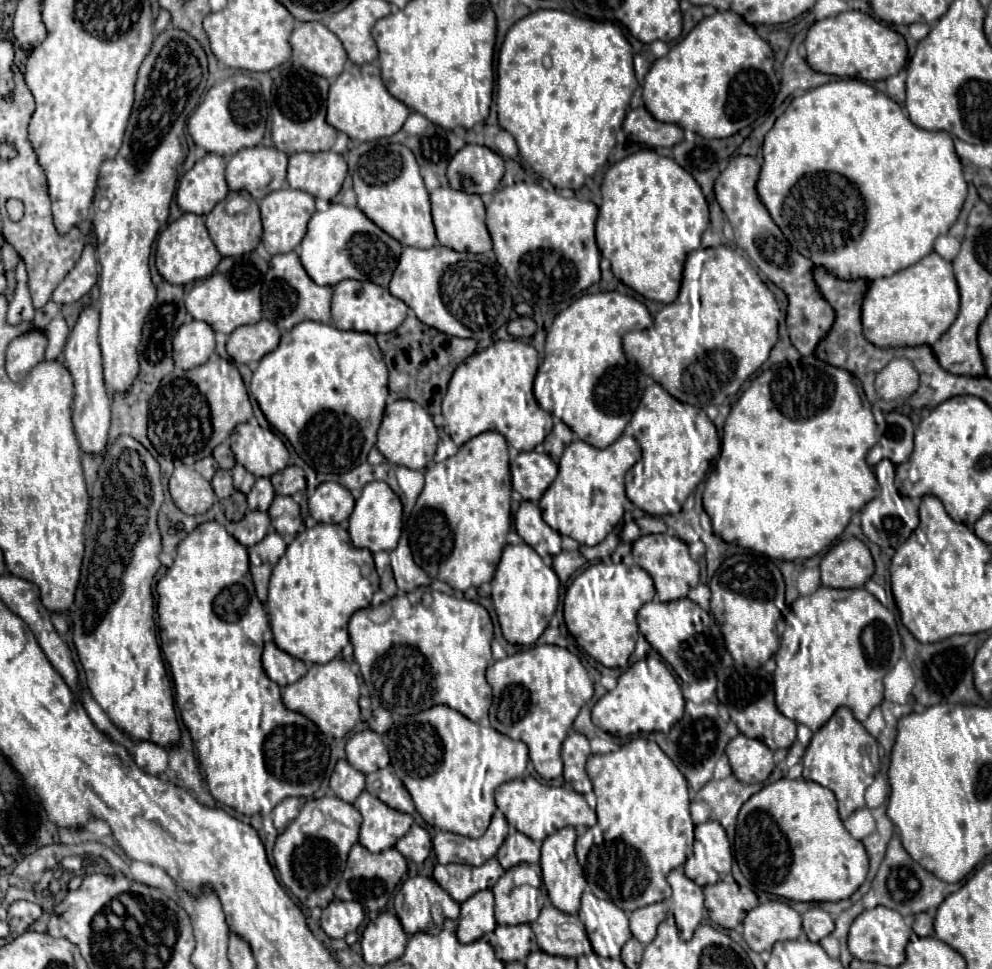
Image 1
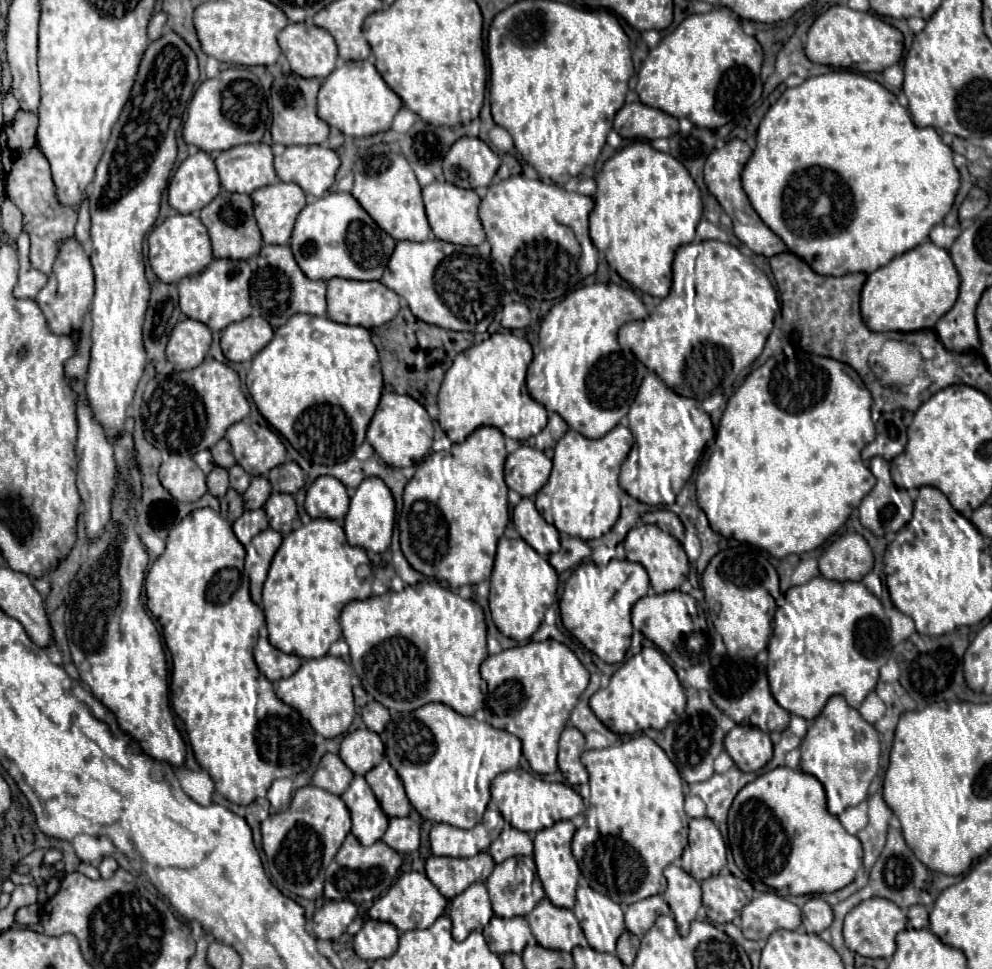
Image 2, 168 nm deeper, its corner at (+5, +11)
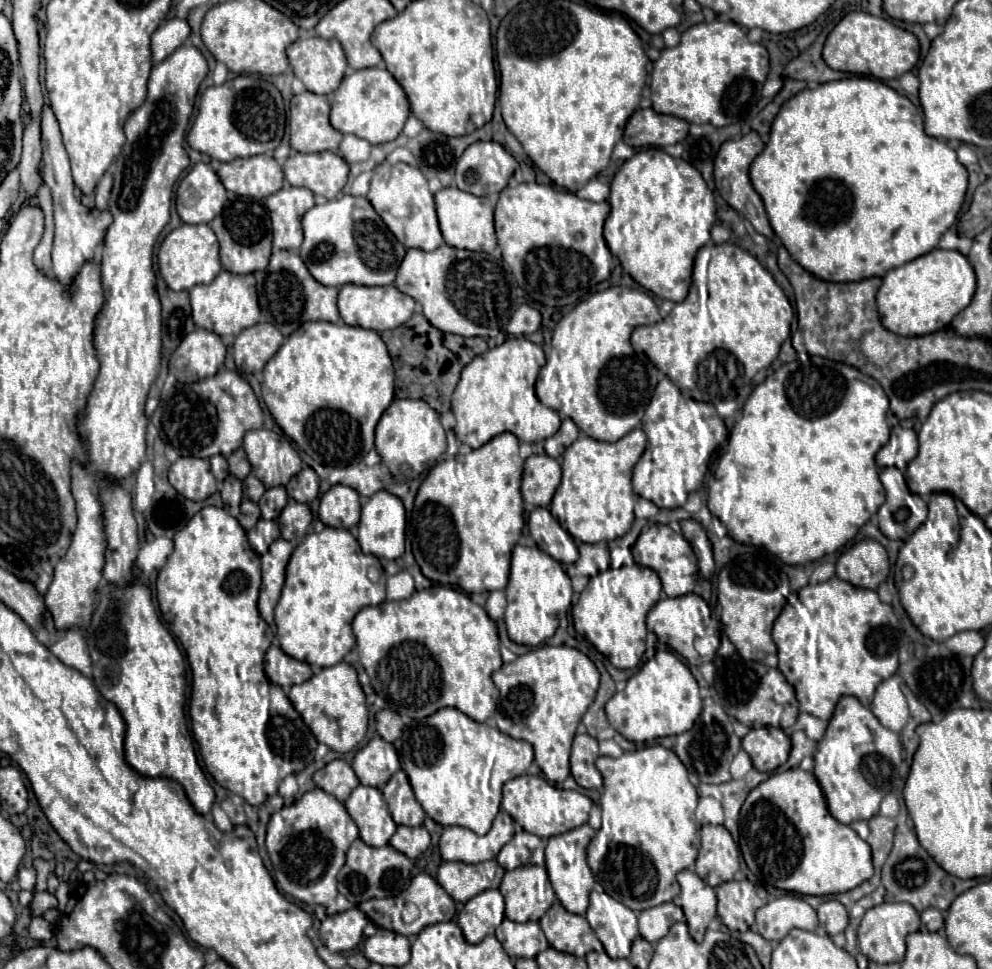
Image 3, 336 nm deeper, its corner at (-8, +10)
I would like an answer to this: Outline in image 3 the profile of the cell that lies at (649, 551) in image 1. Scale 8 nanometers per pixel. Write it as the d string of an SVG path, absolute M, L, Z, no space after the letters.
M651 524L645 532L641 532L637 542L633 544L633 558L639 566L647 566L659 574L663 590L669 598L693 592L695 578L699 572L695 552L691 544L681 534L671 530L667 524Z

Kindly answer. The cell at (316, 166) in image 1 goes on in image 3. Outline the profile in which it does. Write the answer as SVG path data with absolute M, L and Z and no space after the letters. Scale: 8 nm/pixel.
M333 152L319 154L291 154L283 164L285 180L291 186L309 188L313 194L321 194L333 200L347 182L349 166Z

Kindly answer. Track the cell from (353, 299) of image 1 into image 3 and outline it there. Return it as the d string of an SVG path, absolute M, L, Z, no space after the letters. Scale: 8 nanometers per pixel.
M345 284L339 290L339 314L345 324L349 326L361 326L367 330L383 332L393 330L401 324L405 324L415 310L415 300L403 292L399 292L393 284L381 286L381 288L369 288L369 286L357 286L357 284Z

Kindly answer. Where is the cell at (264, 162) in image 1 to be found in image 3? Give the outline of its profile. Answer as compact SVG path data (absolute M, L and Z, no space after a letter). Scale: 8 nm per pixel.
M267 154L225 162L217 174L229 192L257 200L275 194L283 186L283 170L277 160Z

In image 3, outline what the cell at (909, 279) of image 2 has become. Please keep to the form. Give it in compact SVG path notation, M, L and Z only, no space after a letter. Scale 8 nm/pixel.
M937 248L925 256L919 256L911 262L907 262L905 266L899 266L899 268L887 272L887 276L883 278L883 284L877 292L879 318L887 330L891 330L899 336L931 334L931 332L937 332L939 328L949 326L953 316L959 314L971 302L973 294L975 294L975 272L973 272L971 264L967 262L967 258L961 252Z

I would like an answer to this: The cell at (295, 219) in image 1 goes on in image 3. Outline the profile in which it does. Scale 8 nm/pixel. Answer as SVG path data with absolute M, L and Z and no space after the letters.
M283 186L279 192L271 194L265 204L273 224L273 246L297 252L303 242L301 218L315 206L313 192L307 188Z

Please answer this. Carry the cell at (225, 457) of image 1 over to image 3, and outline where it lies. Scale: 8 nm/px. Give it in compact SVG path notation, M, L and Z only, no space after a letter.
M243 448L235 450L235 452L227 458L227 462L229 462L229 472L231 472L235 478L239 478L239 480L245 480L247 474L251 472L251 464L249 464Z

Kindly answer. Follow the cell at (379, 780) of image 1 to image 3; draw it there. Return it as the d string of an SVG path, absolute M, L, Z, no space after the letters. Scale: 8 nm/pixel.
M403 770L395 772L391 780L383 786L383 798L387 800L389 812L399 826L421 826L425 812L421 804L415 800L413 788Z

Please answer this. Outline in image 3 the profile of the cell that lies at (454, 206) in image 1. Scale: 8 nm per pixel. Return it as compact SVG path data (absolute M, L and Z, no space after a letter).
M455 186L443 188L435 194L435 208L441 226L441 234L447 244L453 248L465 248L473 252L493 252L497 246L495 230L493 230L493 204L487 198L471 196Z

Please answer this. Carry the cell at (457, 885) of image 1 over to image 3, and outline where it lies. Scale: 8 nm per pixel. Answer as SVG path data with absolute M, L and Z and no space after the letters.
M497 860L479 864L443 862L437 872L437 882L455 902L467 902L487 888L499 888L505 870Z

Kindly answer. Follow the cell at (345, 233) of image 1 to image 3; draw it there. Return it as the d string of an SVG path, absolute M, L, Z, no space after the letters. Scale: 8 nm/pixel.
M341 196L335 200L329 200L321 206L313 206L303 216L303 244L299 256L307 264L307 270L315 280L319 280L323 286L335 286L341 288L345 284L363 284L363 286L387 286L393 284L395 274L399 270L399 264L405 256L403 244L397 242L397 238L389 232L385 222L379 218L379 214L373 210L371 202L367 198L355 198L355 196Z

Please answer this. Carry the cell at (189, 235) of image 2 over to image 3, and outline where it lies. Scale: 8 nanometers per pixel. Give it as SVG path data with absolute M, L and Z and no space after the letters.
M183 224L175 228L159 246L157 264L163 280L171 290L189 290L195 284L210 284L221 270L219 262L219 242L215 232L207 224Z

